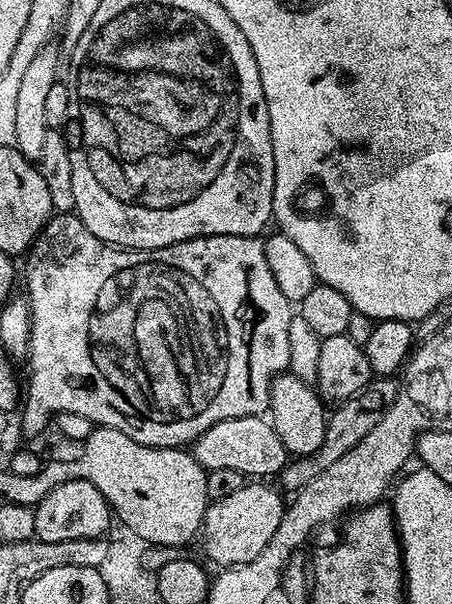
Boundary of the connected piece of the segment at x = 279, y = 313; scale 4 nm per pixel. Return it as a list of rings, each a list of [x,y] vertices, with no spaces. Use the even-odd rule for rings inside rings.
[[[63,212],[50,216],[49,221],[45,224],[45,229],[37,235],[33,242],[33,247],[27,253],[29,261],[25,264],[25,292],[29,302],[29,313],[31,314],[31,338],[29,339],[29,355],[27,357],[27,365],[29,364],[29,400],[33,404],[29,404],[25,409],[22,407],[21,412],[21,432],[27,439],[33,440],[36,436],[41,436],[45,432],[45,427],[50,427],[51,414],[58,412],[66,412],[71,414],[78,421],[90,420],[90,425],[100,426],[102,428],[114,428],[115,430],[127,430],[131,438],[135,438],[135,442],[139,442],[143,446],[151,446],[152,448],[180,448],[182,446],[192,445],[197,437],[205,433],[208,428],[215,426],[215,422],[226,420],[227,418],[243,418],[244,416],[260,416],[268,413],[269,410],[269,387],[272,386],[275,377],[280,376],[286,371],[291,358],[291,342],[287,339],[287,334],[291,330],[291,322],[295,315],[295,308],[291,301],[283,294],[283,290],[279,290],[279,286],[275,283],[275,276],[271,274],[271,270],[267,266],[267,254],[265,253],[264,239],[255,236],[199,236],[196,240],[184,240],[178,244],[172,244],[166,248],[151,248],[148,250],[126,250],[118,248],[112,244],[105,244],[99,238],[95,238],[95,234],[91,234],[87,230],[87,226],[83,226],[81,219],[73,212]]]

